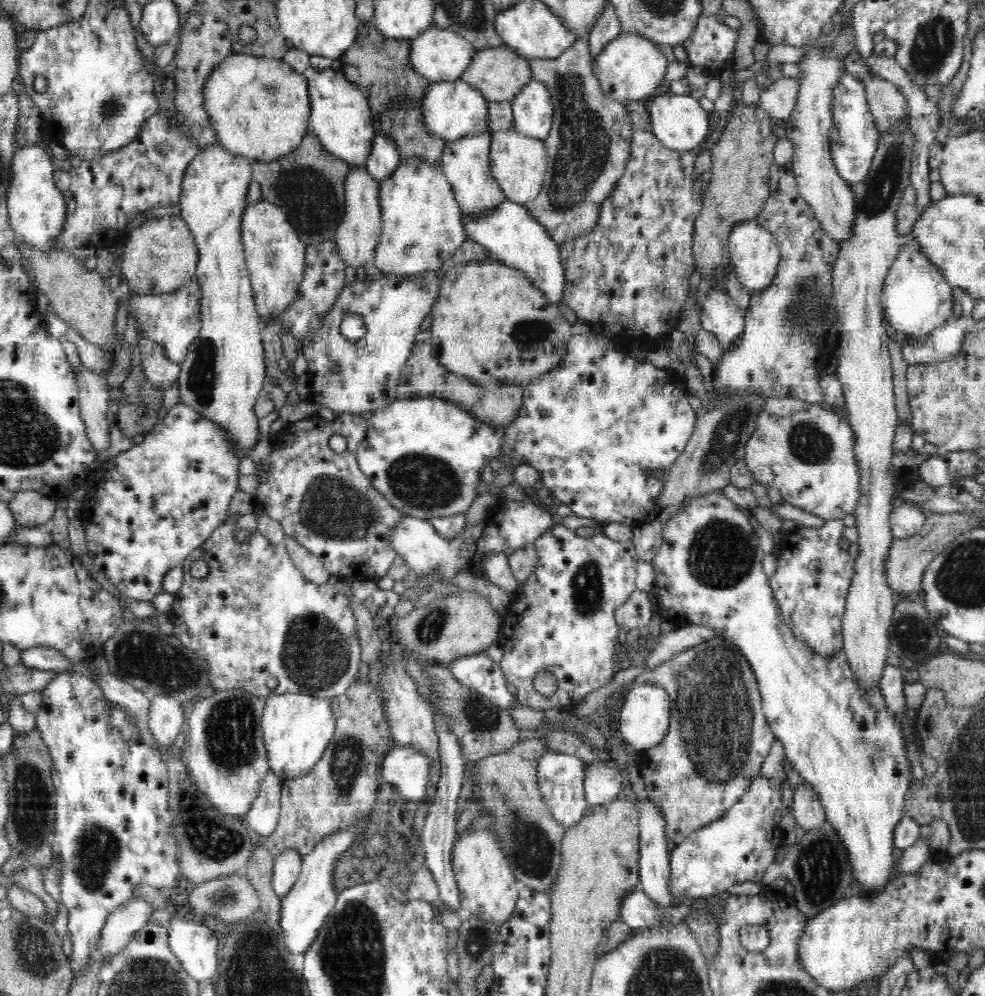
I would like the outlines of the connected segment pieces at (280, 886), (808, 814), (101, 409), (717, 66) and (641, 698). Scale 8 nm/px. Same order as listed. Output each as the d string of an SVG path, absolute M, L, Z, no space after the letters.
M284 850L282 854L275 857L271 883L280 900L298 880L302 859L303 855L298 854L295 850Z
M802 779L794 791L792 814L800 833L822 828L827 823L820 795L814 791L814 787L810 783L806 783Z
M82 365L81 372L77 373L74 368L74 375L76 375L76 385L78 385L78 404L81 412L81 419L83 420L88 440L93 444L96 452L108 450L110 446L110 428L112 424L108 422L106 414L108 414L108 406L110 406L110 394L113 389L108 389L109 385L104 379L104 374L92 373Z
M700 15L692 34L681 44L687 52L688 64L702 66L712 78L734 70L734 48L738 30L728 27L716 16Z
M634 683L627 690L622 706L616 716L615 728L620 730L622 738L631 749L645 752L658 746L668 734L671 718L670 697L664 688L656 684Z

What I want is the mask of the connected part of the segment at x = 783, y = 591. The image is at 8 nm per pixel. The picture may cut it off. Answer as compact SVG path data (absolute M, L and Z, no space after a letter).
M828 520L820 528L806 528L806 527L796 527L790 530L786 534L780 534L777 537L777 550L779 551L777 555L778 566L776 573L769 579L769 584L771 585L772 591L774 592L774 598L777 601L778 607L780 608L783 620L786 625L790 627L790 631L794 633L797 639L803 640L811 649L812 652L818 656L834 656L838 654L840 650L843 650L843 618L845 614L848 592L850 591L850 586L852 585L852 580L855 574L855 559L850 556L846 550L840 548L840 539L844 536L844 522L842 520Z

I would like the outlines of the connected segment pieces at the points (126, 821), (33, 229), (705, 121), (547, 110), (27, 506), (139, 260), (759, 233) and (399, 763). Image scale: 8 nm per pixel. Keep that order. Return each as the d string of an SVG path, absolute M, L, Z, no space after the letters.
M62 672L41 695L36 729L52 757L51 779L57 794L52 854L59 860L59 867L52 865L51 868L61 874L61 900L68 911L67 929L73 944L69 965L78 976L90 964L108 916L118 906L132 900L136 884L152 886L156 890L178 886L180 869L176 863L177 844L170 834L167 764L162 760L161 751L142 742L138 727L125 714L126 709L109 701L88 676Z
M38 145L20 147L14 151L11 164L11 179L7 190L7 212L13 230L28 246L40 251L60 248L57 236L62 232L66 218L64 194L53 180L57 163L49 150Z
M658 94L648 101L649 122L652 133L664 148L676 151L695 151L702 149L713 130L712 112L701 108L699 100L684 94Z
M532 78L532 82L520 90L511 101L514 126L519 134L544 139L553 124L553 103L544 83Z
M18 491L7 503L15 521L23 527L46 524L56 510L56 499L40 491Z
M162 216L146 220L128 236L123 246L121 274L129 290L139 295L174 292L196 279L198 251L191 230L181 216Z
M756 219L736 223L729 234L728 248L737 279L748 292L759 292L771 286L781 259L780 243L772 233L758 224Z
M395 745L382 758L379 776L391 782L404 798L420 801L428 790L430 764L432 759L416 749Z

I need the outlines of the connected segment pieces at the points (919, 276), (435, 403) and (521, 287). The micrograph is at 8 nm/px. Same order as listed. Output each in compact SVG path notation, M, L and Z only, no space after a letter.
M911 235L903 239L900 252L888 270L881 304L883 318L894 330L905 332L920 341L953 317L953 287L947 283L941 270L919 251Z
M438 397L397 398L388 406L372 411L367 423L367 434L357 448L359 469L396 510L424 521L468 512L479 496L476 488L482 483L482 470L490 460L502 456L505 427L486 424L470 415L462 405Z
M489 256L484 259L472 260L456 265L454 268L446 271L441 280L437 296L438 298L431 308L432 323L429 330L432 337L429 341L432 347L432 356L436 357L446 370L465 376L478 386L486 385L487 387L490 381L496 381L500 385L513 384L524 389L524 386L528 386L532 380L540 378L542 374L550 372L552 368L556 368L560 364L560 360L566 356L566 348L569 346L569 341L573 338L572 325L562 317L558 304L550 303L548 297L540 289L536 288L532 281L524 276L522 271L510 268L505 264L498 264L496 260L491 260Z

